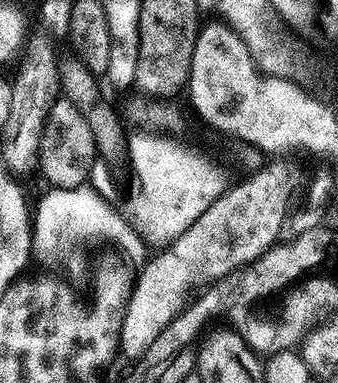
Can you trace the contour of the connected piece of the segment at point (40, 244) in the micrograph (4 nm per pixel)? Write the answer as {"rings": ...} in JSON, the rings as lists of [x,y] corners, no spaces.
{"rings":[[[88,184],[79,188],[52,188],[34,204],[32,220],[32,246],[35,255],[50,256],[52,260],[60,259],[62,248],[72,240],[89,237],[114,237],[127,248],[130,262],[135,268],[146,265],[150,259],[145,242],[141,236],[114,210],[114,205],[97,193]]]}

